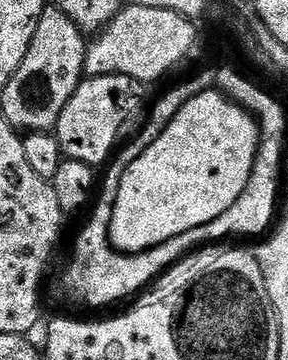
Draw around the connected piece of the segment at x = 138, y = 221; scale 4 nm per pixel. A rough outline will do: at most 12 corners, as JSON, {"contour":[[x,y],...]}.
{"contour":[[201,91],[119,181],[113,249],[227,213],[261,129]]}

